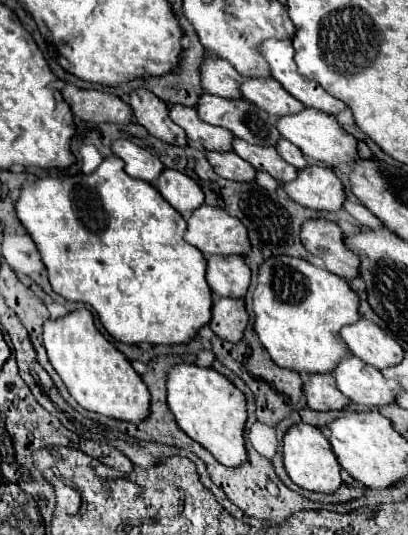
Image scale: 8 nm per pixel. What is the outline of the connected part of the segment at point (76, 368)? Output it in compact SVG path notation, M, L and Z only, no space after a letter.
M72 310L62 318L48 320L44 324L44 346L50 364L84 410L126 422L142 422L146 418L150 408L146 384L134 372L128 358L98 332L90 310Z

